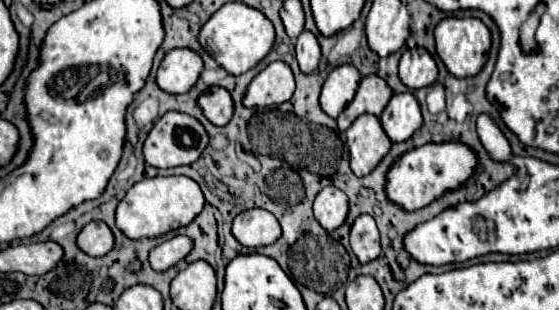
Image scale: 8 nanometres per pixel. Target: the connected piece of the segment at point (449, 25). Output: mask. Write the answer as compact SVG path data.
M446 17L436 25L434 37L436 37L438 57L444 61L446 69L454 77L472 77L480 71L480 67L484 67L486 55L490 51L490 31L480 19L474 19L474 17L470 17L470 19Z

